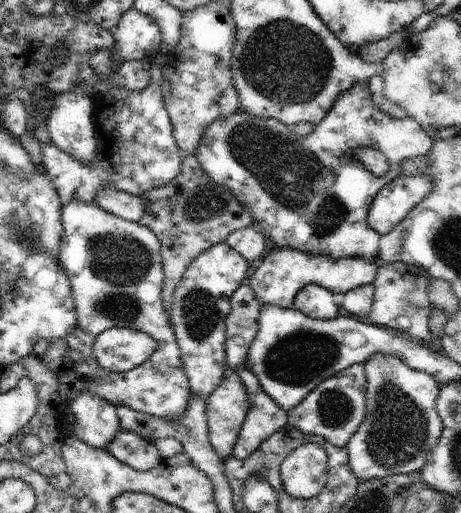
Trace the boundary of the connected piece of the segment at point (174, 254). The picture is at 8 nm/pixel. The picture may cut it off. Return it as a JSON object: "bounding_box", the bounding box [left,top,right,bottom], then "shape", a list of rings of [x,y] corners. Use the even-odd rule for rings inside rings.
{"bounding_box":[138,154,254,314],"shape":[[[193,154],[183,155],[181,171],[176,178],[160,188],[152,188],[140,196],[144,214],[138,224],[147,226],[160,241],[164,282],[162,300],[166,314],[172,310],[172,293],[192,260],[212,246],[224,242],[235,230],[246,228],[254,222],[252,214],[232,196],[232,192],[216,184],[200,166]]]}

